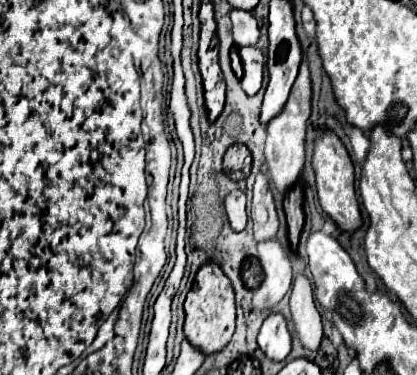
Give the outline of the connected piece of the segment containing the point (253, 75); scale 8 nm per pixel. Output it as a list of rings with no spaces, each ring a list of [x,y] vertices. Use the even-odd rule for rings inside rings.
[[[244,47],[240,49],[240,57],[244,63],[244,77],[242,77],[242,89],[246,95],[256,95],[262,85],[262,71],[264,71],[264,55],[256,47]]]

